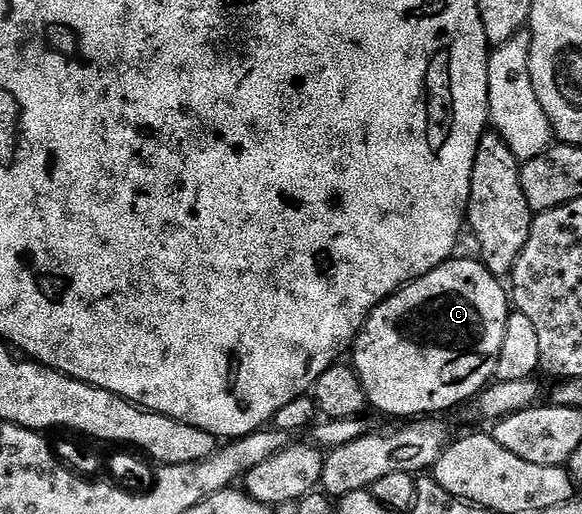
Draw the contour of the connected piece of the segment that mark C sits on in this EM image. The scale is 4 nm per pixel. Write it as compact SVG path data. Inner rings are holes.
M449 259L444 264L439 265L434 271L422 275L416 281L411 281L409 285L403 285L397 293L390 294L382 304L374 307L368 314L364 325L360 328L360 333L350 346L350 364L356 370L358 379L364 388L364 399L369 406L372 405L380 413L385 413L388 417L400 417L396 419L420 419L425 415L440 415L443 409L452 409L455 405L460 405L463 401L471 402L481 389L485 388L493 380L496 372L496 356L500 354L502 339L505 335L506 319L510 312L510 293L502 286L501 278L495 277L487 267L479 260L456 261Z

